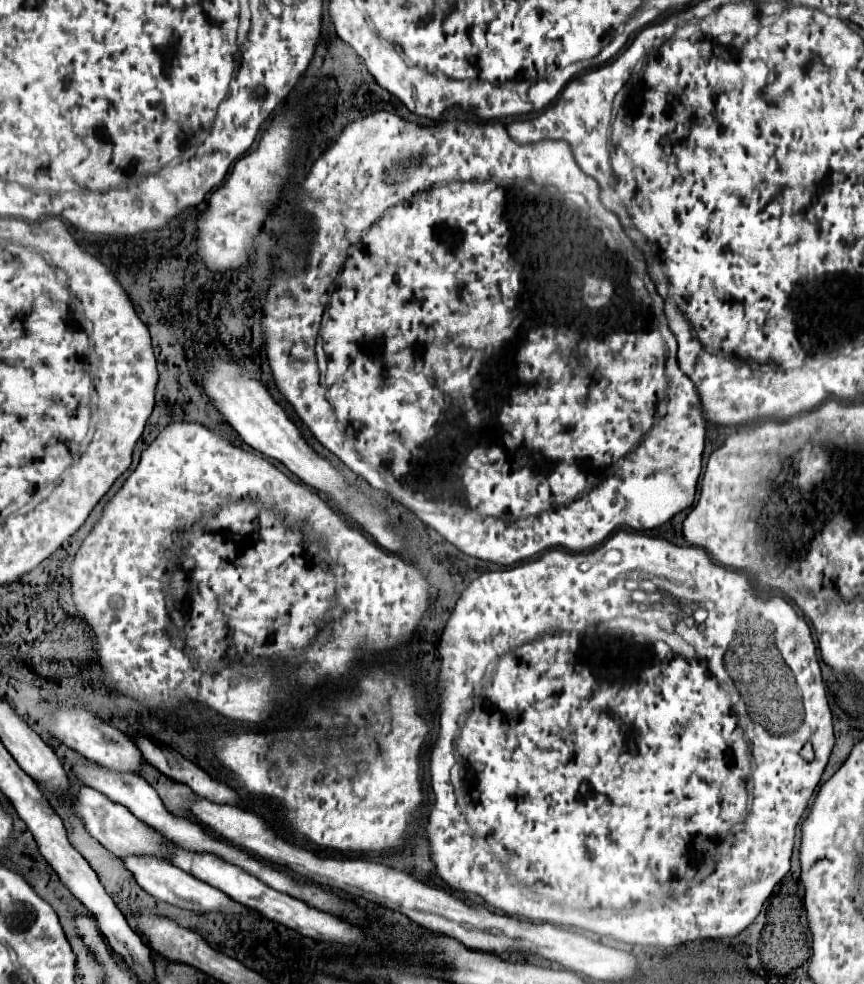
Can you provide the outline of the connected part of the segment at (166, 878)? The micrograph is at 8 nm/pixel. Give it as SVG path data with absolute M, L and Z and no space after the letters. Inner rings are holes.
M126 856L122 858L124 866L132 872L132 876L136 878L136 882L154 898L164 900L168 904L174 904L178 908L184 910L192 910L192 912L230 912L230 914L240 914L246 908L238 902L234 902L232 898L228 898L224 892L210 888L210 884L194 878L188 872L182 872L180 868L172 866L168 860L164 858L154 858L154 856Z

